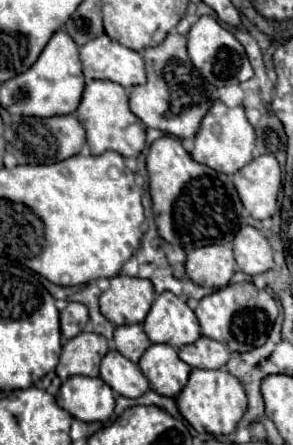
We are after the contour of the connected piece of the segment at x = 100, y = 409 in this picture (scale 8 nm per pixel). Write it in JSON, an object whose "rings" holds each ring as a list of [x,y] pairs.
{"rings":[[[74,375],[58,393],[58,403],[80,421],[108,421],[114,413],[114,393],[100,377]]]}

